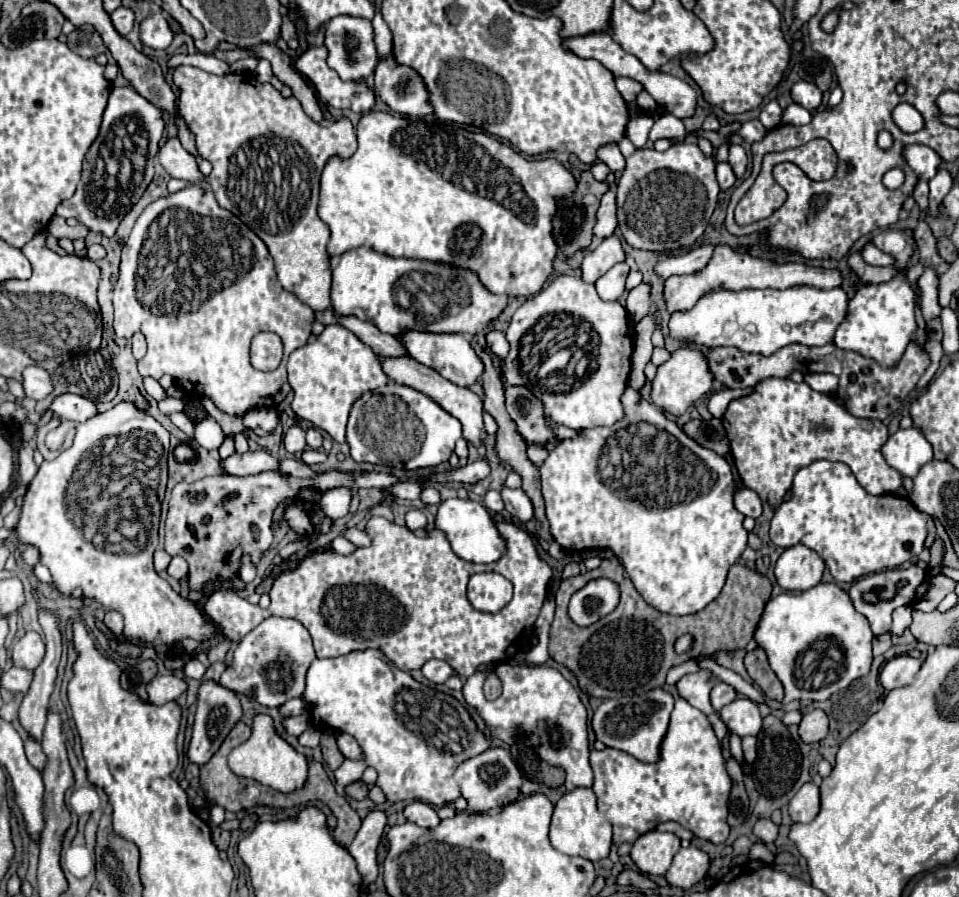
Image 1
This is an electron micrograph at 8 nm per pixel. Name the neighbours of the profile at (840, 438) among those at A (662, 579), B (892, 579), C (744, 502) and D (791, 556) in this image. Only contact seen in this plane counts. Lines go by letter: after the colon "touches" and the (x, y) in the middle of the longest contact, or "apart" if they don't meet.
A: touches (733, 470)
B: apart
C: touches (752, 490)
D: apart

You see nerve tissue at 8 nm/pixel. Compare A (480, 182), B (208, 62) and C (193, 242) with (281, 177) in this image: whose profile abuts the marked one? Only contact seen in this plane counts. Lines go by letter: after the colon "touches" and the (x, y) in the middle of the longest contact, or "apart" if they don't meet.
A: touches (319, 188)
B: touches (202, 69)
C: touches (264, 244)

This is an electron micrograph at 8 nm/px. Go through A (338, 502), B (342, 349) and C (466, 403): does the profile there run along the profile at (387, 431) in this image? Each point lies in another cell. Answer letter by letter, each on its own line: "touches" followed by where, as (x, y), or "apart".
A: apart
B: touches (353, 403)
C: touches (432, 400)

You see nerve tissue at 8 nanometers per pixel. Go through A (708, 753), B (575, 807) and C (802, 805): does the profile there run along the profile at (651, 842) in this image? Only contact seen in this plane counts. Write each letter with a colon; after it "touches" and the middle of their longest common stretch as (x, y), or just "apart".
A: touches (643, 834)
B: apart
C: apart

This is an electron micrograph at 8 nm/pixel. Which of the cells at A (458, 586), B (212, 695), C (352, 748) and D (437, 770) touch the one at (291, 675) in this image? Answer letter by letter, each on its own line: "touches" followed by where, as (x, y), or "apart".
A: touches (284, 617)
B: touches (227, 688)
C: apart
D: touches (305, 677)

